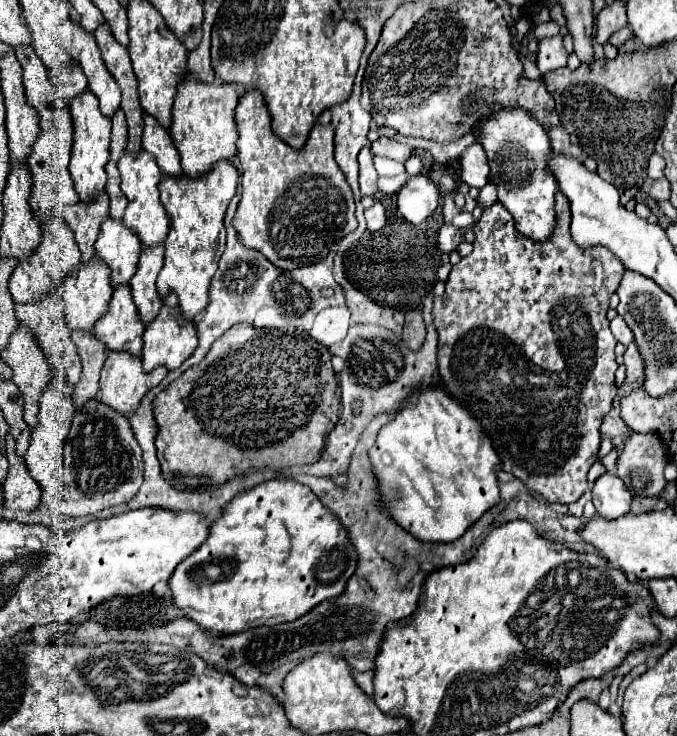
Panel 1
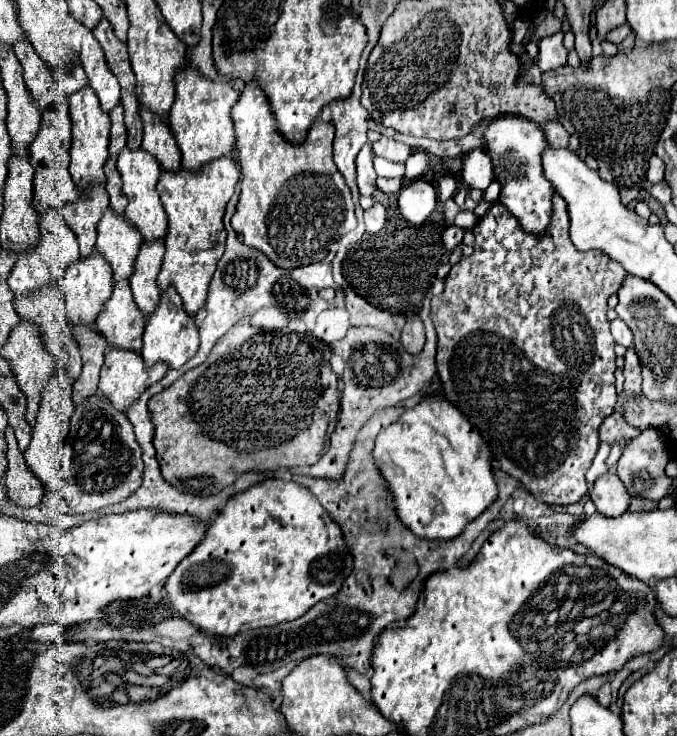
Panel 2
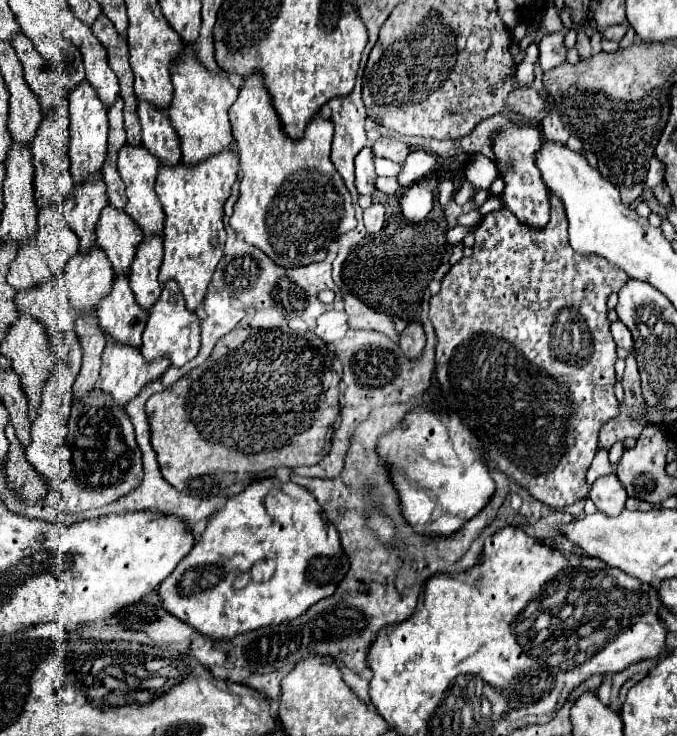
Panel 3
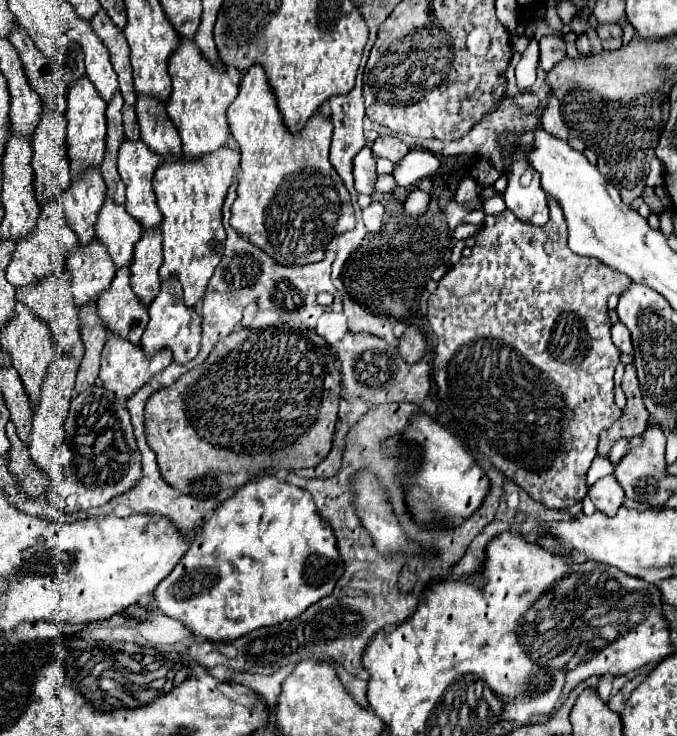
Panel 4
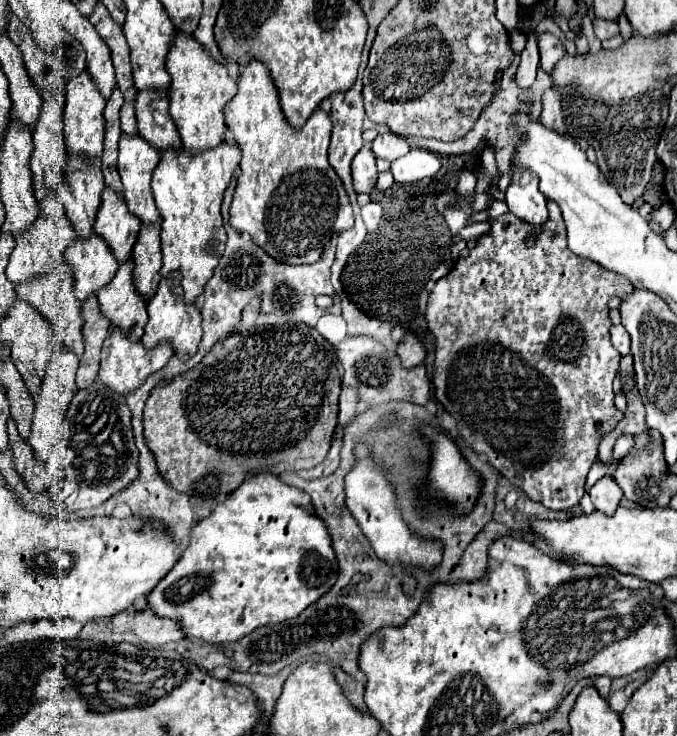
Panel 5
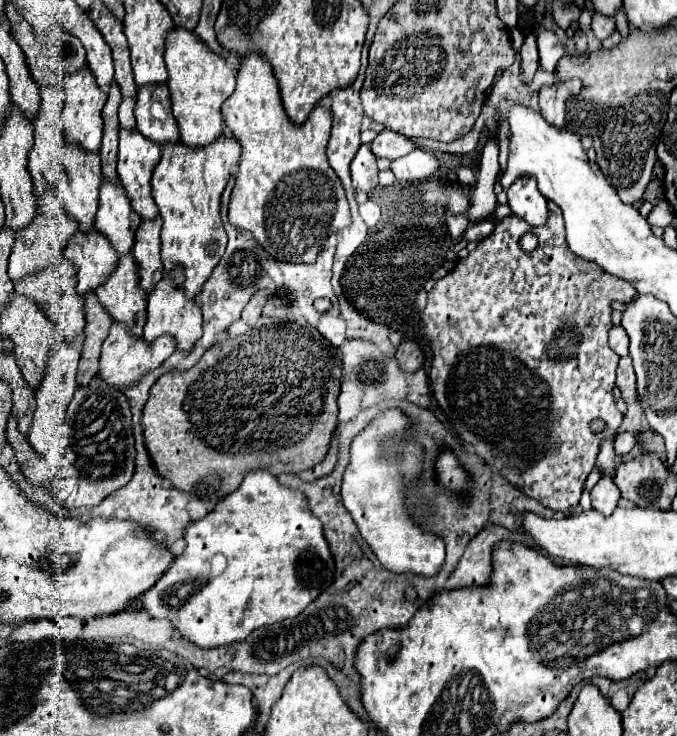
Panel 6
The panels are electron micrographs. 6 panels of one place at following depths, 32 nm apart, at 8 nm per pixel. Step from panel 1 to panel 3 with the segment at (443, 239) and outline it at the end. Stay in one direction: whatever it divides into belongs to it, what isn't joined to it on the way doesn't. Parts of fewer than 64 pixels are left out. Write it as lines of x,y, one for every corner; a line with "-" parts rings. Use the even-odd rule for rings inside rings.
456,226
456,228
450,228
448,234
446,234
446,240
448,240
448,244
454,246
454,244
462,242
464,236
466,236
468,232
472,232
472,228
468,228
468,226

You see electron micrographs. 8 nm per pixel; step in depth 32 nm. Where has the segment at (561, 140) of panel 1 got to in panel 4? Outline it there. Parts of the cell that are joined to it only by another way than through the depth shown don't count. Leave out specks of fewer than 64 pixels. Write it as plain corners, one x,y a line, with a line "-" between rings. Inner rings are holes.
548,92
548,96
546,96
546,106
544,106
544,112
540,116
540,124
544,124
546,132
560,136
560,138
568,138
568,128
562,122
560,102
558,102
554,92

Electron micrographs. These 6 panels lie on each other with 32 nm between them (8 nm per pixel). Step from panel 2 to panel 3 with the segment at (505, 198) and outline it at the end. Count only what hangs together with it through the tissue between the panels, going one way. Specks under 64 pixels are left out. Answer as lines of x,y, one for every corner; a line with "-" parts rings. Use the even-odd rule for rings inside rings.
502,126
494,134
494,152
498,158
498,172
504,178
506,188
502,192
504,206
522,222
534,228
544,228
550,218
550,192
546,190
538,168
534,166
534,154
540,150
540,130
536,126

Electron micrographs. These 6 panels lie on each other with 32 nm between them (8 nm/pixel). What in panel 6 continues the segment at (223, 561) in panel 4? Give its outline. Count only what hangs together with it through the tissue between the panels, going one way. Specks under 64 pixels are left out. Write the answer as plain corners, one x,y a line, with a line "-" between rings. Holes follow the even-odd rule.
256,470
256,472
248,472
240,484
240,488
232,494
228,494
224,500
220,500
216,504
216,508
206,514
204,518
188,524
184,528
184,542
186,542
186,548
182,554
178,554
170,568
158,578
158,582
146,590
144,594
140,594
138,602
140,602
140,610
148,612
150,618
154,620
170,620
172,622
172,628
180,634
180,638
186,638
190,640
192,644
196,646
202,646
202,648
218,648
218,646
228,646
232,642
238,642
238,640
244,640
248,638
256,628
260,626
268,626
268,624
276,624
276,622
282,622
286,618
294,618
298,616
324,588
328,588
334,580
334,562
332,562
332,554
328,550
328,544
322,536
322,524
320,520
316,520
308,506
306,506
306,498
296,492
296,490
290,490
290,488
284,488
282,484
278,484
276,476
264,472
264,470

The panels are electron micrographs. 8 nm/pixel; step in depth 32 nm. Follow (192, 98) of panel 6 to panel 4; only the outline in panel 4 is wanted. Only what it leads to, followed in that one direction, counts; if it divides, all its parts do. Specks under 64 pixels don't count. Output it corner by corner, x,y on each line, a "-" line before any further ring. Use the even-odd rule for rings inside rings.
180,36
178,48
168,60
168,72
172,78
172,96
168,100
168,116
178,128
182,138
184,156
198,158
202,154
214,152
228,142
228,122
226,108
238,94
238,86
228,78
224,68
214,66
202,52
196,48
194,40
184,40

